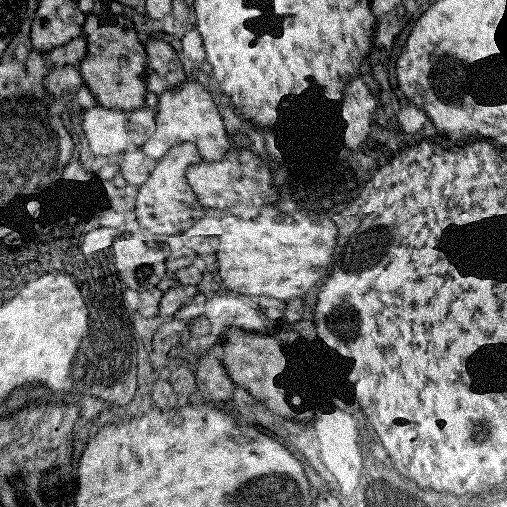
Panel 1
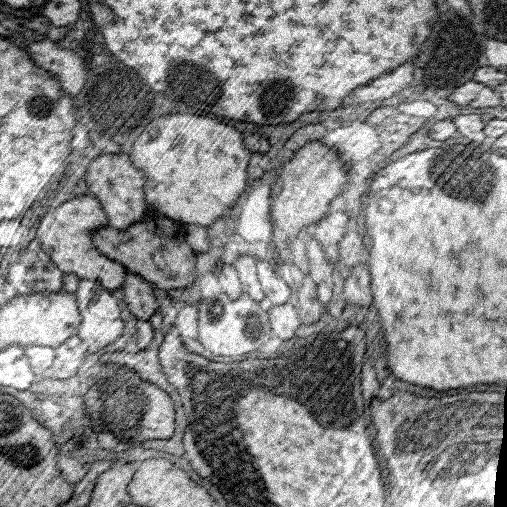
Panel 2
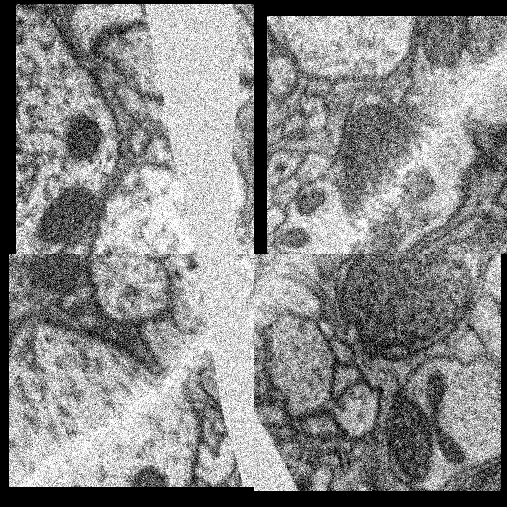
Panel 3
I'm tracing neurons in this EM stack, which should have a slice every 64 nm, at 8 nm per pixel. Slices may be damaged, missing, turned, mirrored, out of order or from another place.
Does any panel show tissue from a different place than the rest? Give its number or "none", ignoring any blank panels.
none

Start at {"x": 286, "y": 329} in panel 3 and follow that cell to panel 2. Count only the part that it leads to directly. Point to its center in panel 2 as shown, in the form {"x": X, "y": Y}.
{"x": 47, "y": 318}

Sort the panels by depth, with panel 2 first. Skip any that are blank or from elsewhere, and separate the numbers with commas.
2, 1, 3

